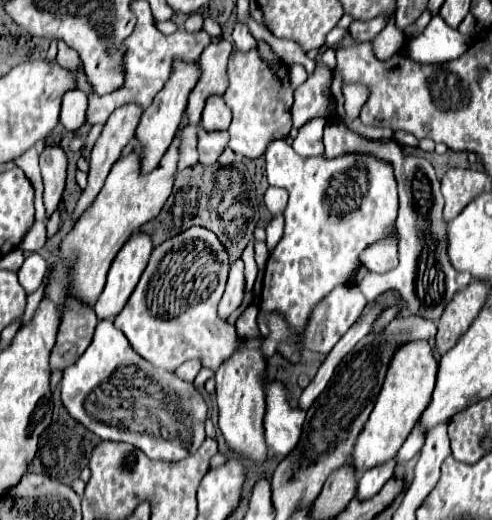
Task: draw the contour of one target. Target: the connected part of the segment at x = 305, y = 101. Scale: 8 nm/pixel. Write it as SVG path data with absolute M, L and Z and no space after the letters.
M316 61L316 69L308 79L294 91L291 109L292 124L296 129L306 125L312 117L328 119L328 107L332 101L332 69L322 61Z

